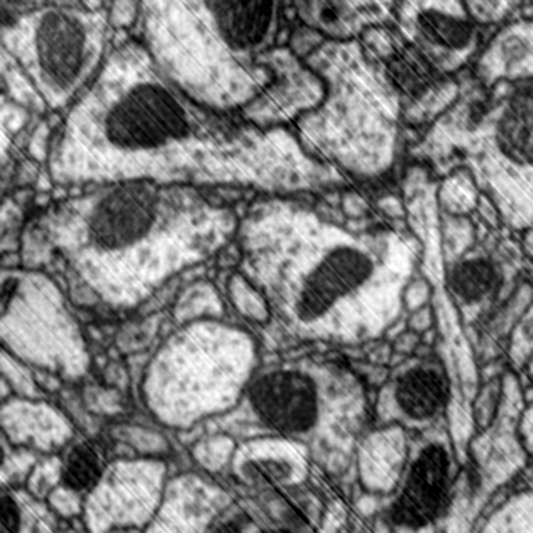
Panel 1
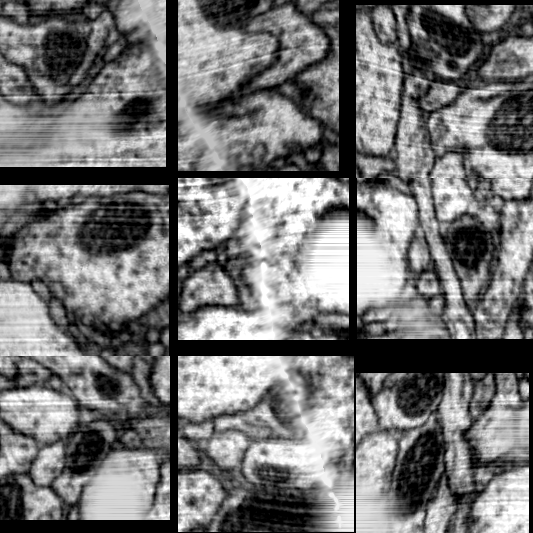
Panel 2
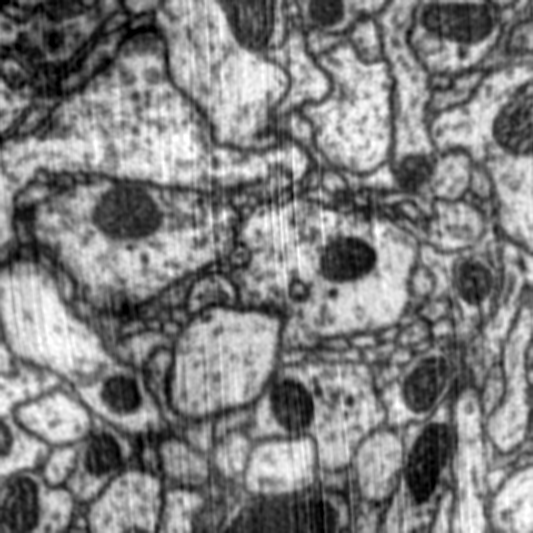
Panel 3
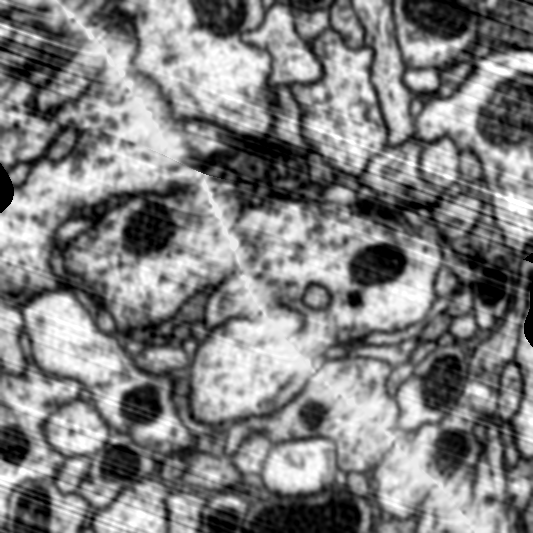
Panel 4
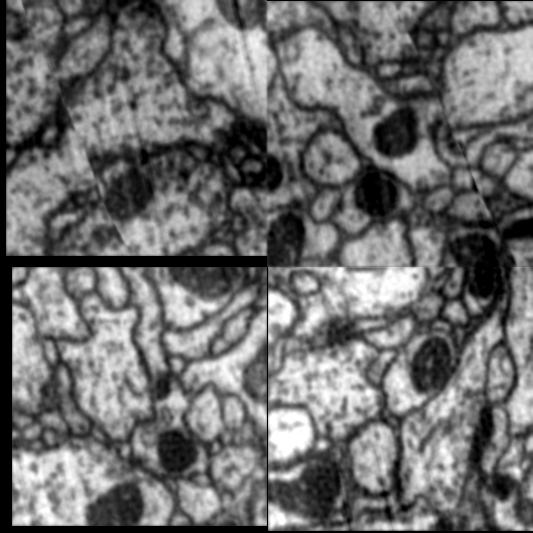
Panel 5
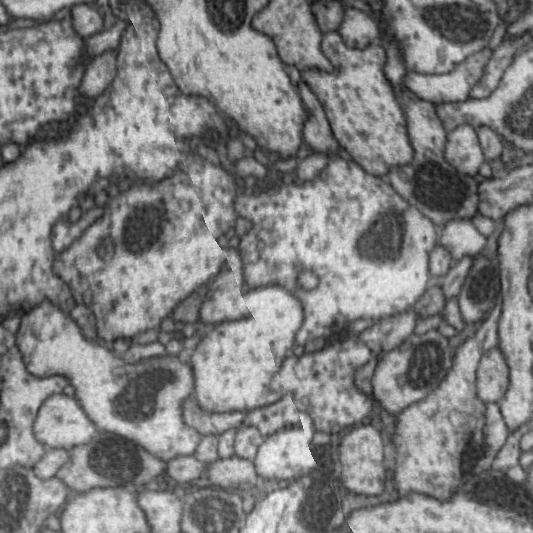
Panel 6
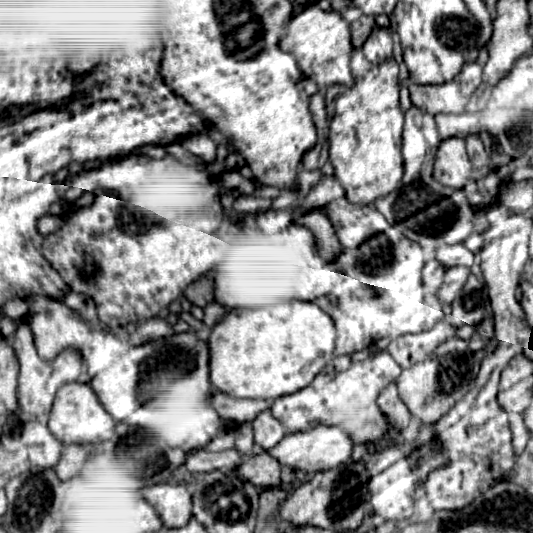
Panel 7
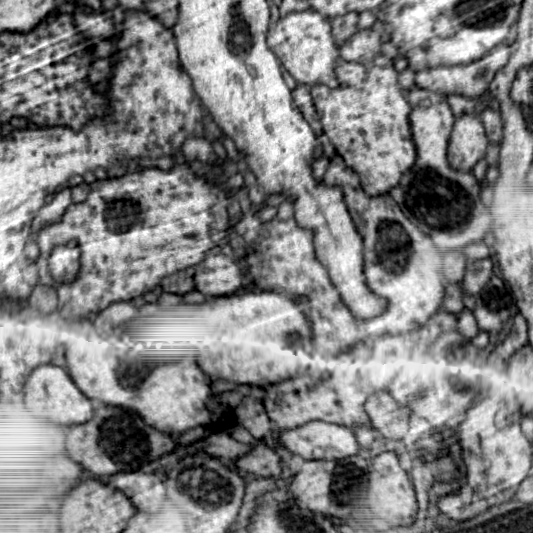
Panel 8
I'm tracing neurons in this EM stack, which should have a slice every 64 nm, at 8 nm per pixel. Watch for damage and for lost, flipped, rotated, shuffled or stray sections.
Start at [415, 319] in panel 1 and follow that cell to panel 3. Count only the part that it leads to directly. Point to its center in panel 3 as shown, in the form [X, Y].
[435, 310]

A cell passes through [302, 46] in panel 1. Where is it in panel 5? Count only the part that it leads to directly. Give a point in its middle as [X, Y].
[79, 280]

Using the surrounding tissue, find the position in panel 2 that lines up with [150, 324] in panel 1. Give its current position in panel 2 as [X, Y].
[147, 337]

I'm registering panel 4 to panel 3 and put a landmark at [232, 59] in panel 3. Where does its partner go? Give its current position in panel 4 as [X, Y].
[199, 46]

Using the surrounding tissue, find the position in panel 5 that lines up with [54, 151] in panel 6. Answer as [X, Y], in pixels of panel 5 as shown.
[50, 149]

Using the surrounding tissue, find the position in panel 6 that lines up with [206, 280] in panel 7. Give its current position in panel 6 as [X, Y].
[201, 294]

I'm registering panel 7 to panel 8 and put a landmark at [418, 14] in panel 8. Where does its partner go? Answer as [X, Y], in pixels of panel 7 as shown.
[416, 25]

